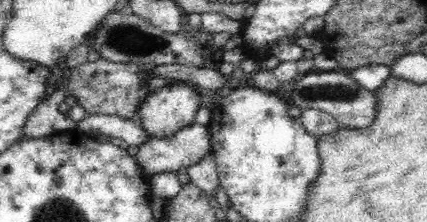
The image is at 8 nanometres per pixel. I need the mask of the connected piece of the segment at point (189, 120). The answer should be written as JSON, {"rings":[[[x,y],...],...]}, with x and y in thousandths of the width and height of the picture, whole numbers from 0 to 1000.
{"rings":[[[407,360],[407,378],[393,378],[375,396],[370,410],[356,414],[342,450],[337,450],[333,477],[328,477],[330,532],[319,536],[319,550],[328,559],[333,586],[342,590],[347,626],[356,622],[389,622],[389,613],[403,613],[415,604],[419,590],[426,590],[433,572],[447,568],[457,554],[457,527],[464,495],[468,491],[468,432],[471,396],[454,383],[445,365],[419,365]]]}

